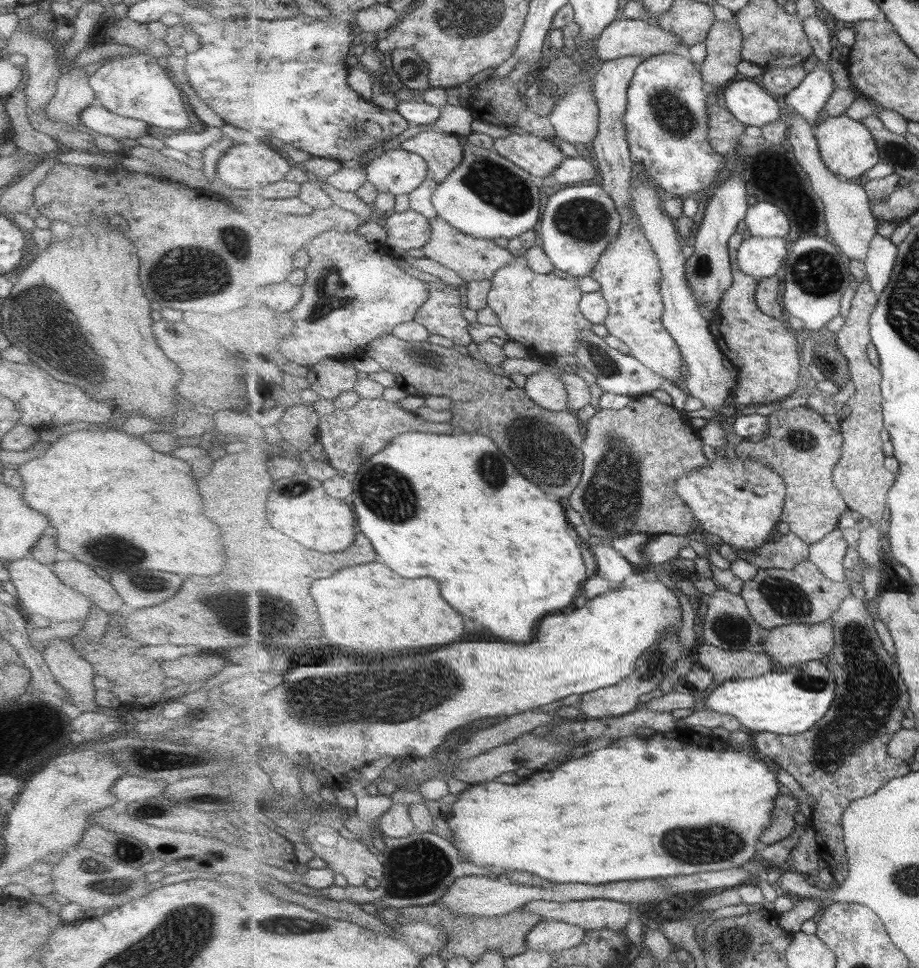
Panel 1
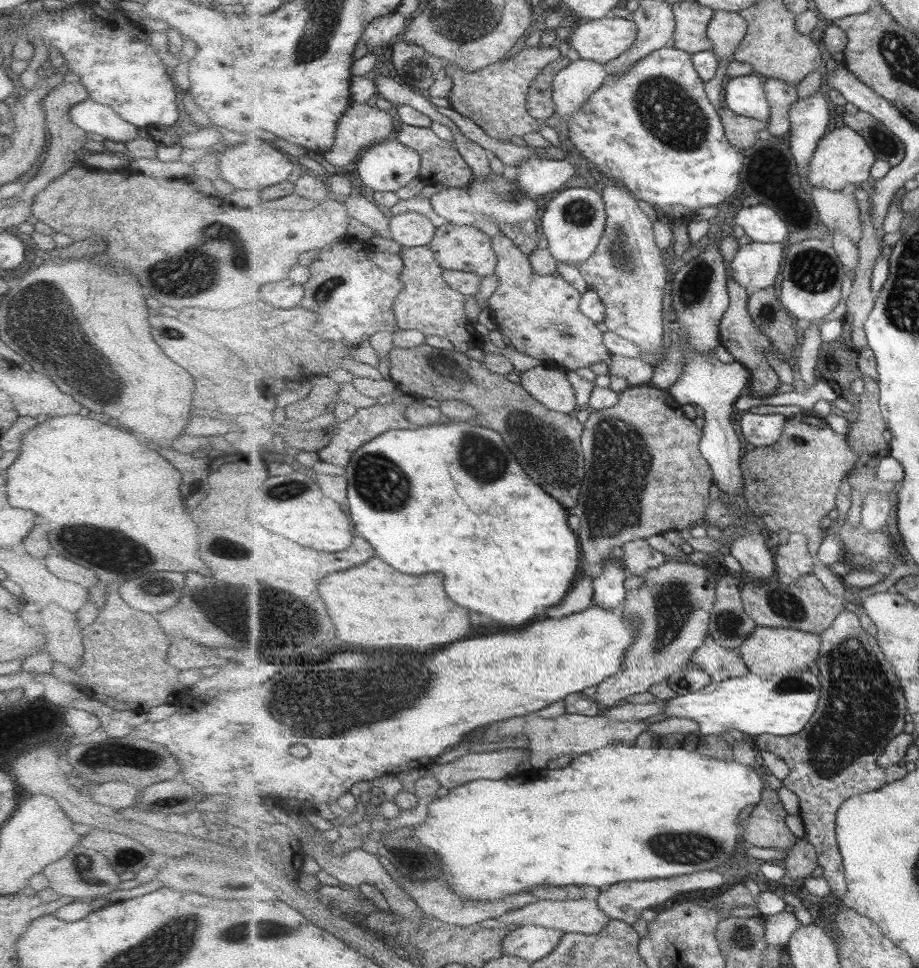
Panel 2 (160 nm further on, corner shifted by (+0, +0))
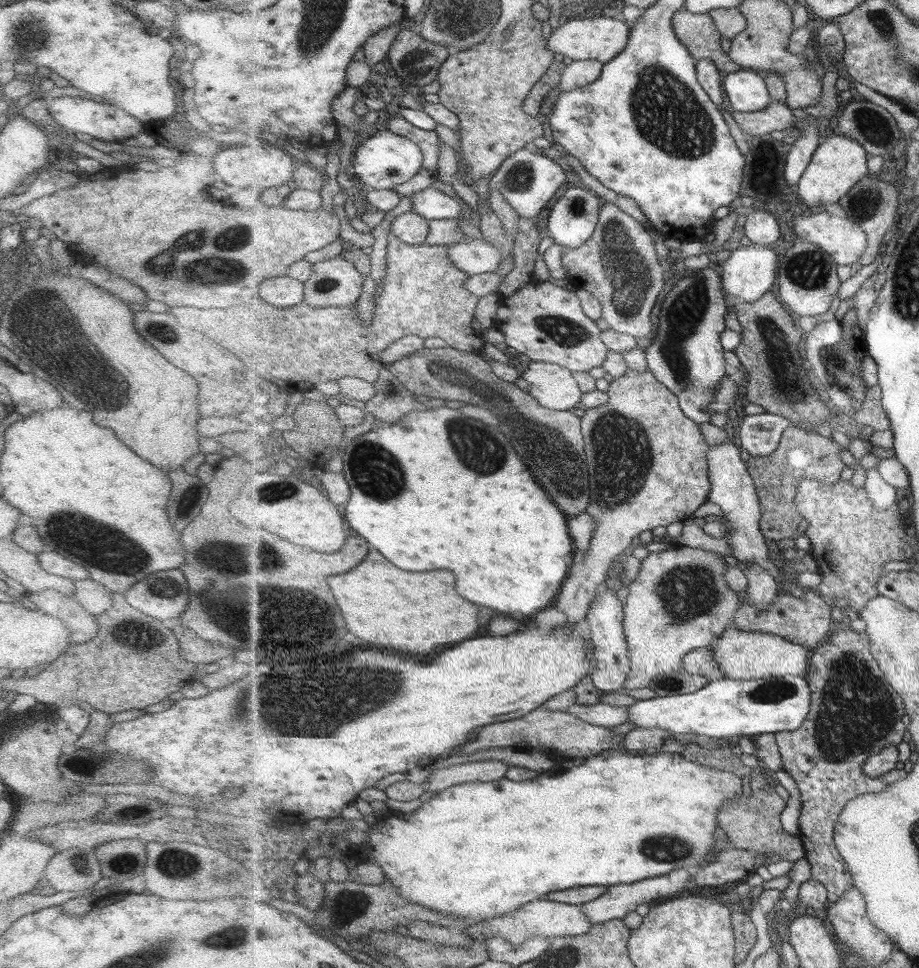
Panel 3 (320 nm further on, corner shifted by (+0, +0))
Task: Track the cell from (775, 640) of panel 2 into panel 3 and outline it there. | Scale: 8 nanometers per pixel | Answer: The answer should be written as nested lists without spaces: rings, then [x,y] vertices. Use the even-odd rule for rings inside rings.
[[[729,628],[711,647],[718,667],[722,670],[724,678],[729,680],[763,679],[767,676],[787,676],[787,674],[806,677],[813,656],[813,651],[809,648],[795,644],[782,636],[768,632],[745,632],[737,628]]]

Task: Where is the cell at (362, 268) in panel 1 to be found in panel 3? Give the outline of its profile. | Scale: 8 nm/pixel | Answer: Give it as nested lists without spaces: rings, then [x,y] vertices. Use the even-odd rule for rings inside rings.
[[[339,255],[313,265],[311,280],[304,286],[304,300],[312,307],[353,307],[363,292],[363,276]]]

